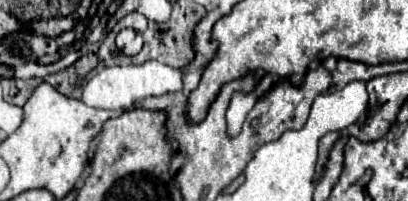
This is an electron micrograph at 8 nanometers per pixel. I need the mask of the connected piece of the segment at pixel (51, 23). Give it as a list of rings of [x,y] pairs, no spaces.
[[[66,16],[66,18],[50,18],[50,20],[38,20],[34,22],[34,32],[36,34],[44,34],[48,38],[56,38],[60,36],[62,32],[66,30],[72,30],[74,22],[72,22],[72,16]]]

